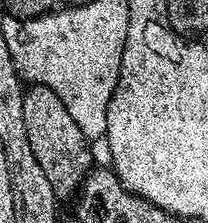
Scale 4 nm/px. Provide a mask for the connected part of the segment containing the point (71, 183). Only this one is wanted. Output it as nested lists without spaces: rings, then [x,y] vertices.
[[[29,84],[25,88],[22,115],[26,123],[26,135],[34,151],[34,159],[38,159],[42,171],[46,171],[50,187],[54,187],[57,198],[71,198],[94,165],[92,153],[88,150],[89,138],[84,137],[78,123],[70,119],[66,103],[62,103],[62,99],[58,99],[58,95],[54,95],[54,91],[50,91],[50,87],[45,85]]]

